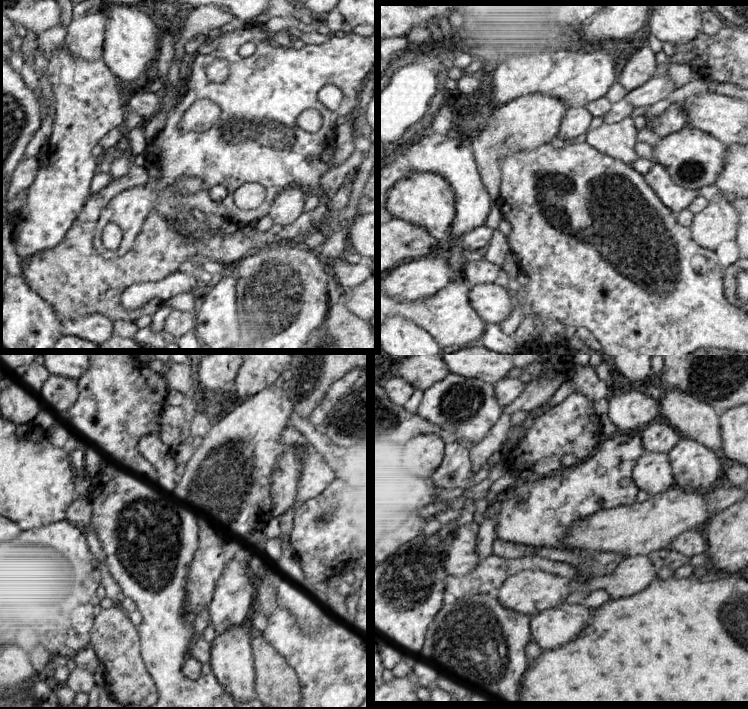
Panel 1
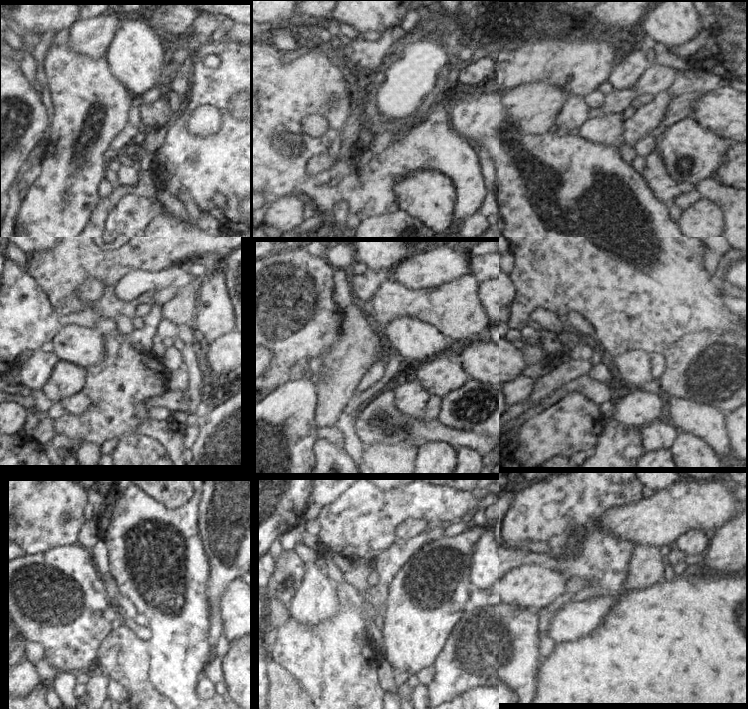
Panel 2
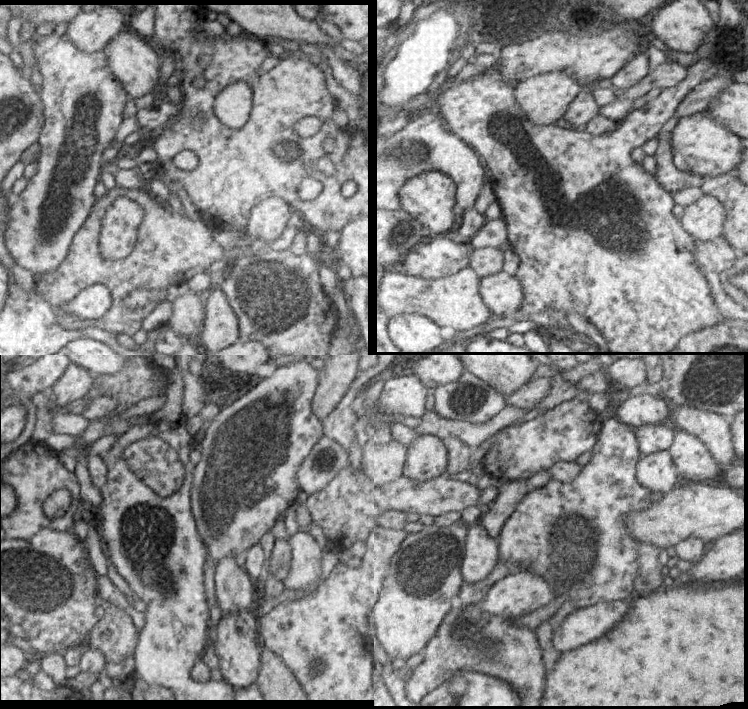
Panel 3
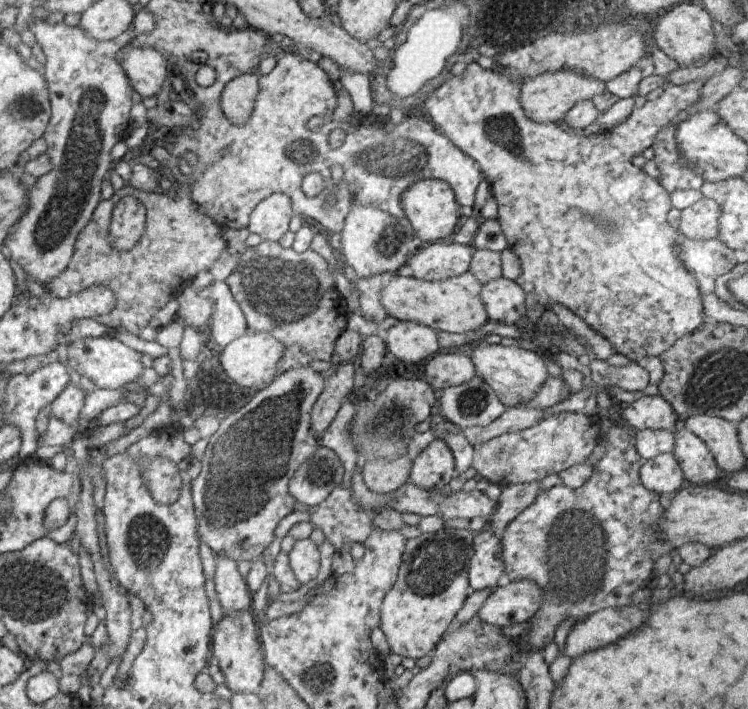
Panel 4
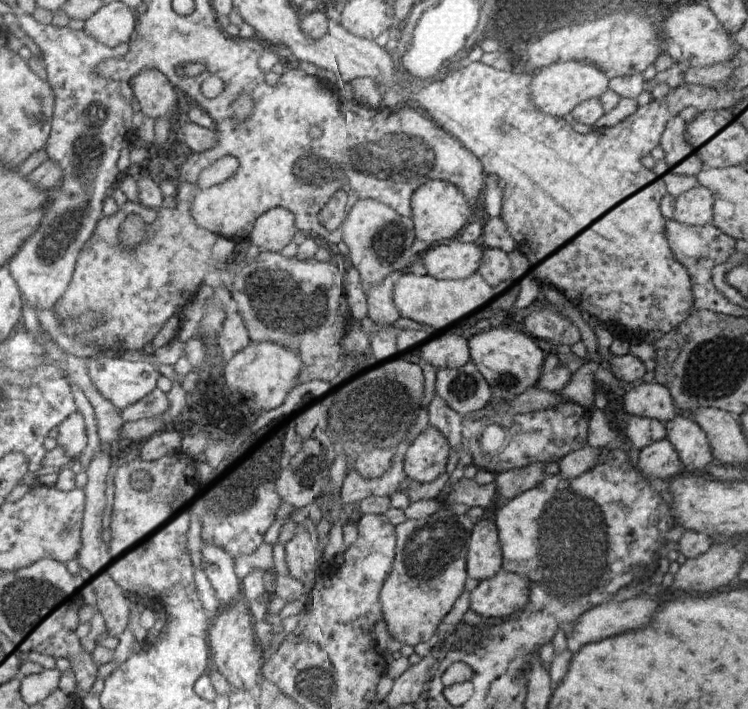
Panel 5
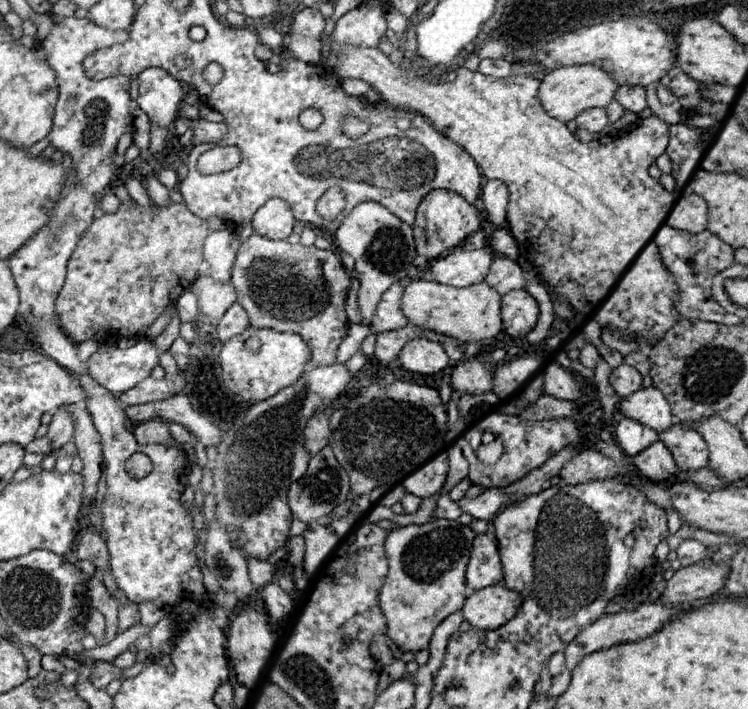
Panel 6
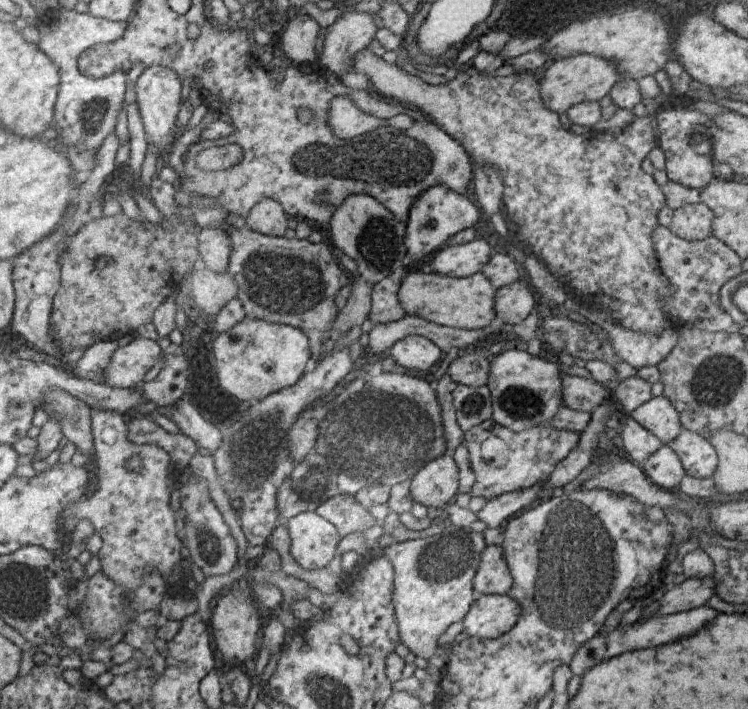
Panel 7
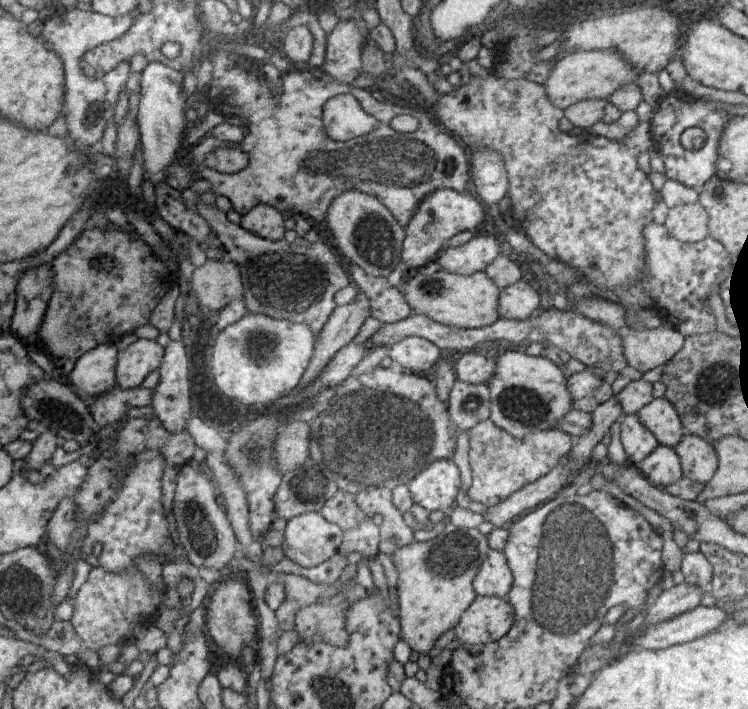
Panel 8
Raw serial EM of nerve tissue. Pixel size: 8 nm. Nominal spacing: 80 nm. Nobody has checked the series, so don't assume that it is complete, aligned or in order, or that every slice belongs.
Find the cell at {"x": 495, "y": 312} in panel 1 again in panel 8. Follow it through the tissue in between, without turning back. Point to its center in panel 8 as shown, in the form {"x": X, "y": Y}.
{"x": 519, "y": 301}

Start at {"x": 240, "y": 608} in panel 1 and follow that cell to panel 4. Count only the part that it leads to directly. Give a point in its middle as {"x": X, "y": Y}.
{"x": 232, "y": 592}

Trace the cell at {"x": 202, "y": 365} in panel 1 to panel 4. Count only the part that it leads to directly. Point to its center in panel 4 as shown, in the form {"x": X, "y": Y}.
{"x": 254, "y": 361}

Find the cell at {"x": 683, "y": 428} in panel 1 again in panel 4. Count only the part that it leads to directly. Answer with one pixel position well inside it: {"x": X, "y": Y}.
{"x": 722, "y": 437}

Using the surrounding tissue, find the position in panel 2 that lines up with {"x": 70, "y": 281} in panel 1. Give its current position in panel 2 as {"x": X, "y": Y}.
{"x": 67, "y": 267}

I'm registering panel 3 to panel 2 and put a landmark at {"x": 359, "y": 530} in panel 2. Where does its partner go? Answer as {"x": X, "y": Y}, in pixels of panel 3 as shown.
{"x": 350, "y": 514}

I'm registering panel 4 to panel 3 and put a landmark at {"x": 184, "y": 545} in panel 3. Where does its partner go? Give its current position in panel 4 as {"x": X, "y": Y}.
{"x": 184, "y": 554}

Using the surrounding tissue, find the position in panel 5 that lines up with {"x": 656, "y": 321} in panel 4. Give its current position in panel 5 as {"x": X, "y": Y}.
{"x": 652, "y": 308}

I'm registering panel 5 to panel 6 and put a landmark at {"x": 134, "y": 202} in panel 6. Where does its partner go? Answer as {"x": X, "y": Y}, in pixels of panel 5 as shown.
{"x": 134, "y": 211}

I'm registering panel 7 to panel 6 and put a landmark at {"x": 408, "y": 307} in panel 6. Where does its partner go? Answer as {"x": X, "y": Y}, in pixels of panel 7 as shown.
{"x": 400, "y": 300}

